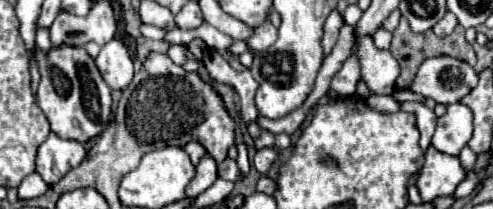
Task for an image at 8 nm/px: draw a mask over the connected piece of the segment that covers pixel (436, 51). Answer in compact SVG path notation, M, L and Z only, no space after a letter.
M401 19L399 27L393 31L391 53L393 53L393 57L395 57L395 59L399 61L399 65L401 65L401 75L399 75L399 79L397 79L397 89L409 89L409 85L411 85L411 81L413 81L413 77L415 77L419 65L421 65L421 61L427 59L427 57L451 55L451 57L457 57L457 59L467 61L469 65L475 65L475 51L473 51L473 47L467 43L467 39L465 39L465 29L463 29L461 25L457 25L451 35L447 35L447 37L437 37L431 29L425 31L425 33L413 33L413 31L409 29L407 21Z

